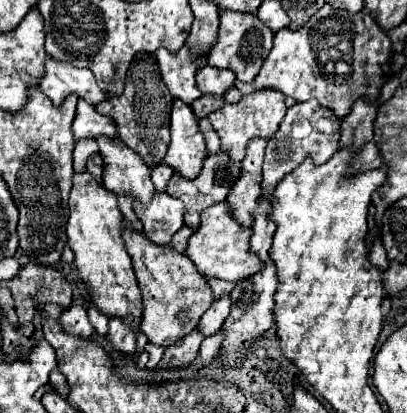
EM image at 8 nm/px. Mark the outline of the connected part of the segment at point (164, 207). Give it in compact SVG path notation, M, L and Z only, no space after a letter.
M156 192L148 206L134 202L134 212L142 220L146 234L154 242L170 242L172 236L184 226L184 204L168 192Z

